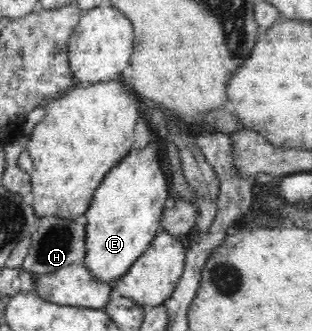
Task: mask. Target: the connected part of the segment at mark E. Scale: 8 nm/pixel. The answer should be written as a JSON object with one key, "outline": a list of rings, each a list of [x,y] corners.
{"outline":[[[149,142],[143,149],[131,148],[105,174],[86,213],[87,255],[84,262],[97,278],[113,283],[149,249],[160,230],[169,192],[163,151],[155,142]]]}

